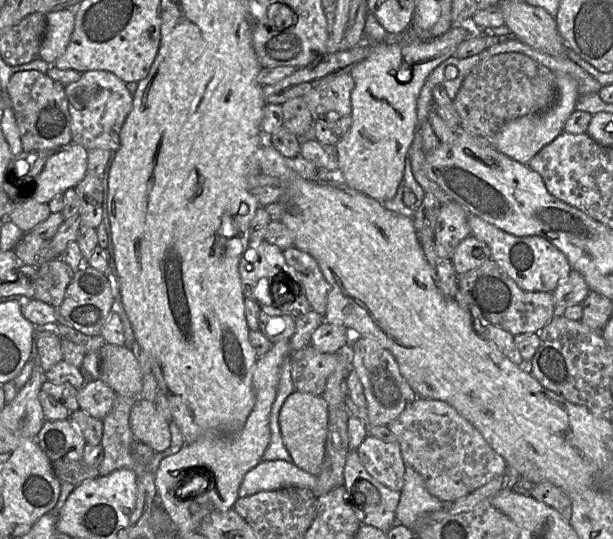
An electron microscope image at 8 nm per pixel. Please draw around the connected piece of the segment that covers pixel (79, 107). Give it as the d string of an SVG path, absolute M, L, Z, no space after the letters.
M91 70L67 86L65 94L71 115L72 143L86 148L115 152L120 145L120 131L132 108L133 96L124 81L111 72Z

